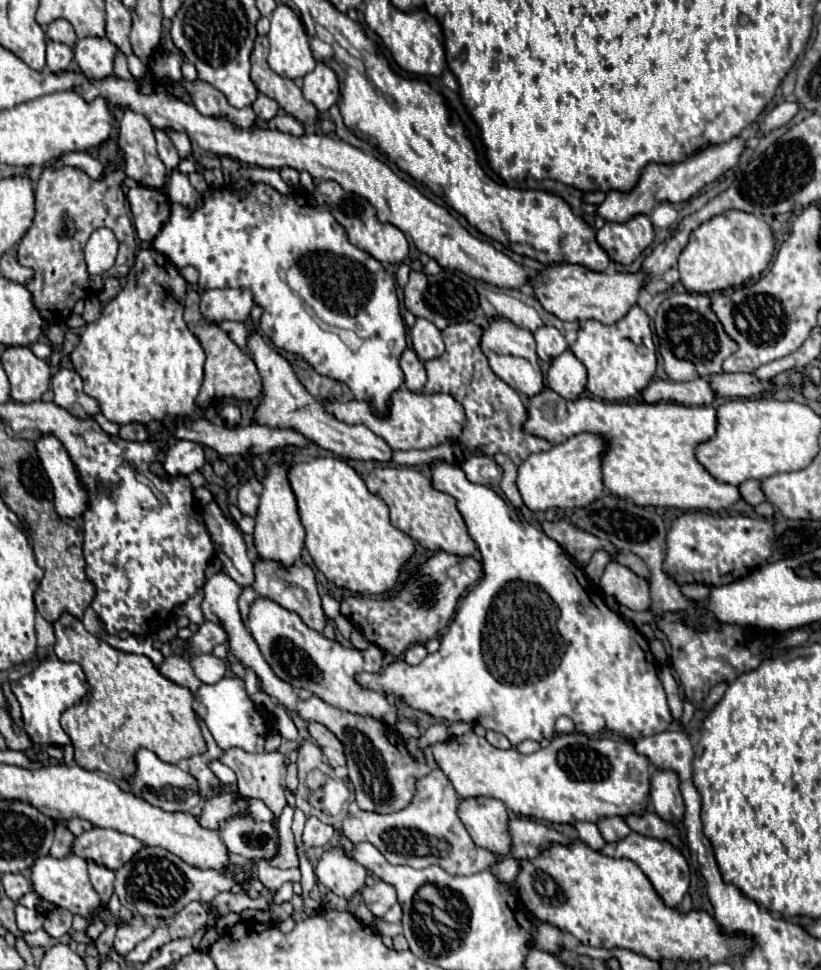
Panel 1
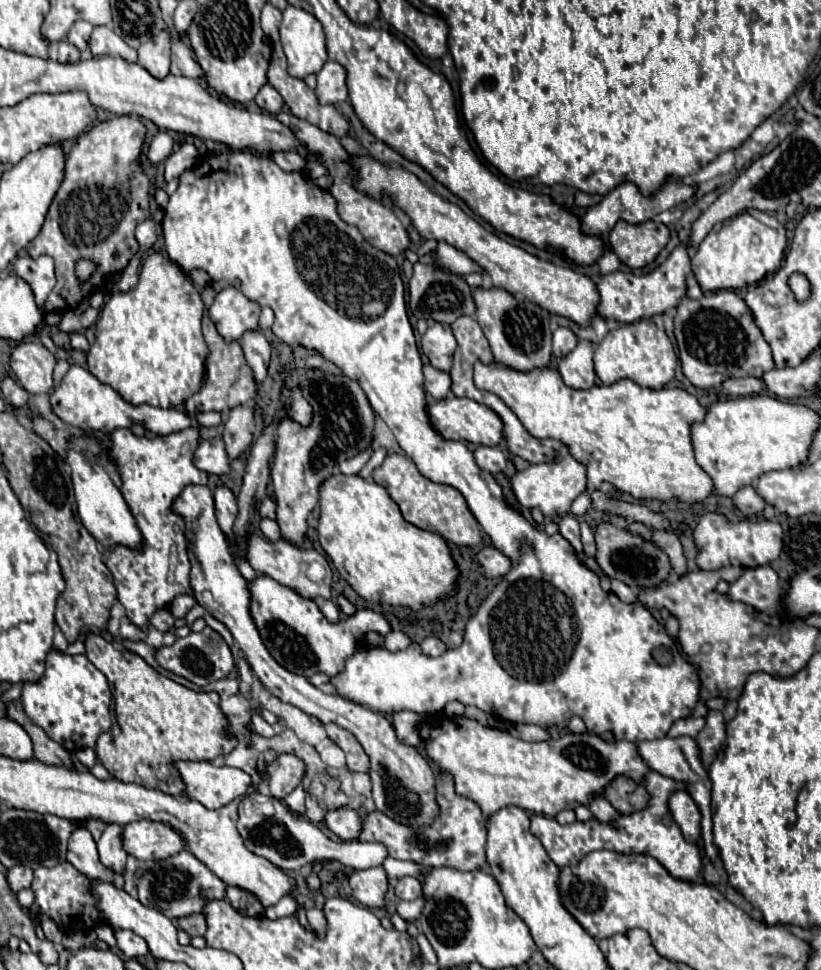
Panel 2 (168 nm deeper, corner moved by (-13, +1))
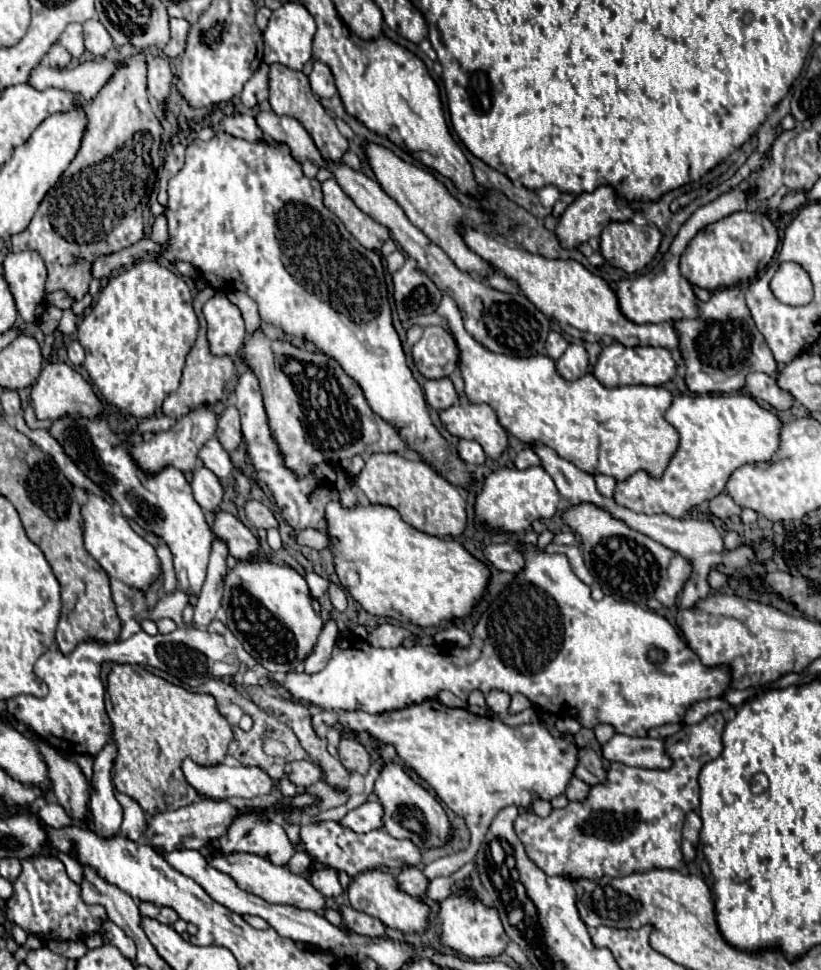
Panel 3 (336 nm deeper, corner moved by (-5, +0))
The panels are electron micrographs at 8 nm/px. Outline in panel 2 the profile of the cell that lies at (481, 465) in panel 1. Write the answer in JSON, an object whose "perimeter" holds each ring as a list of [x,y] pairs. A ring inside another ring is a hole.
{"perimeter":[[[478,446],[474,450],[474,458],[476,458],[476,464],[490,474],[498,474],[498,472],[506,470],[506,456],[496,446],[492,446],[492,448],[490,446]]]}

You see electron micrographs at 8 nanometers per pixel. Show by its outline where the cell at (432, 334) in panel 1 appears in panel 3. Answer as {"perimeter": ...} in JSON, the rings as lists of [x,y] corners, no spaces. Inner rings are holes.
{"perimeter":[[[426,327],[420,341],[412,347],[412,359],[426,379],[448,377],[458,365],[458,349],[442,327]]]}

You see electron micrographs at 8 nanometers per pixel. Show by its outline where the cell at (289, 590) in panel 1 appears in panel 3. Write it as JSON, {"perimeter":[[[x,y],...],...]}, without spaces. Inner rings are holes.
{"perimeter":[[[214,511],[212,533],[216,541],[226,541],[228,553],[236,559],[250,559],[258,555],[260,545],[258,539],[252,535],[248,527],[244,527],[232,513],[228,511]]]}

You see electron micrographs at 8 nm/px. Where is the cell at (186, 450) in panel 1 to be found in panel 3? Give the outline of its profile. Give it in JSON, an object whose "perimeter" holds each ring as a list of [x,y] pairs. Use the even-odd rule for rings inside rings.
{"perimeter":[[[210,439],[202,449],[200,449],[200,461],[210,469],[214,471],[214,475],[218,479],[226,479],[234,465],[232,465],[232,459],[228,455],[228,451],[218,443],[218,439]]]}

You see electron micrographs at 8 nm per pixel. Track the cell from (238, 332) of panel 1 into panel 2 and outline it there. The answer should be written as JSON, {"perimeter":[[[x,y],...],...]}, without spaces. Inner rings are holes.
{"perimeter":[[[248,330],[242,336],[240,344],[242,344],[242,350],[244,350],[246,362],[254,370],[256,382],[258,384],[264,382],[266,368],[268,368],[268,362],[270,362],[270,344],[268,344],[268,340],[258,330]]]}

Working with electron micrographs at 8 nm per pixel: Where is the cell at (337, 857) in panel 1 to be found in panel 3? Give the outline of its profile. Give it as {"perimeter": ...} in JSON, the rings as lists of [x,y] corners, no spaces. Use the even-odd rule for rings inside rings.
{"perimeter":[[[364,871],[358,877],[352,879],[350,887],[348,887],[348,897],[350,897],[350,905],[356,911],[364,911],[370,917],[380,919],[386,927],[390,929],[398,929],[402,933],[420,933],[424,935],[428,925],[430,925],[430,907],[422,901],[416,899],[412,895],[406,895],[404,891],[400,891],[398,881],[382,871]],[[366,899],[366,905],[362,905],[360,901]]]}

